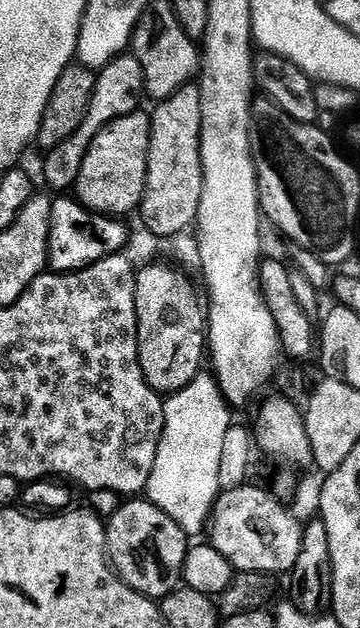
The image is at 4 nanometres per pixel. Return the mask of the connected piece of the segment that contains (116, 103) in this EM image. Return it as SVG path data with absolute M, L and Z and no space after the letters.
M131 55L115 57L106 68L99 70L94 95L86 111L86 119L82 119L78 131L74 131L74 135L70 135L66 143L58 143L58 147L43 154L44 181L49 185L47 188L60 189L56 191L71 190L78 179L78 171L82 171L82 159L86 159L86 151L90 151L94 135L98 135L98 131L102 131L102 127L106 127L114 119L137 112L141 108L140 100L145 100L145 97L144 76L136 57Z

